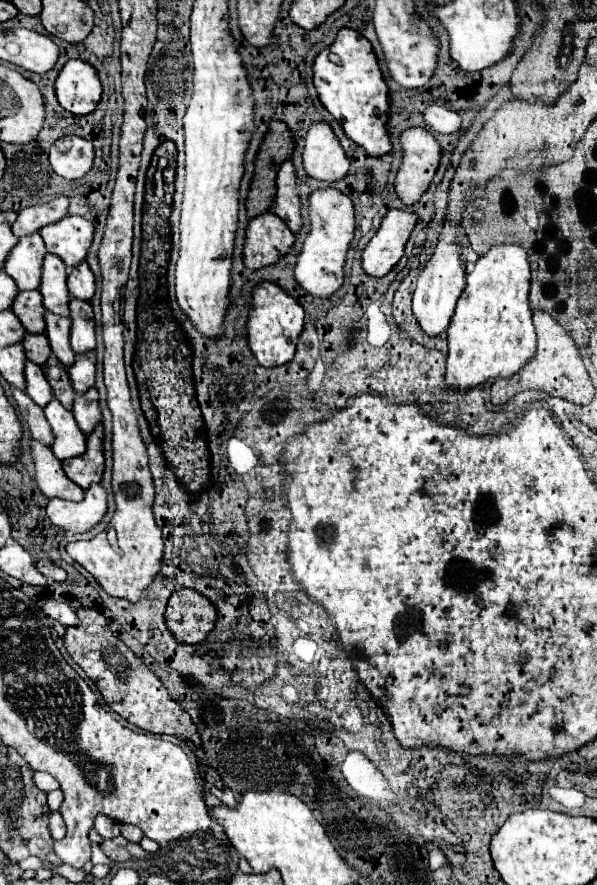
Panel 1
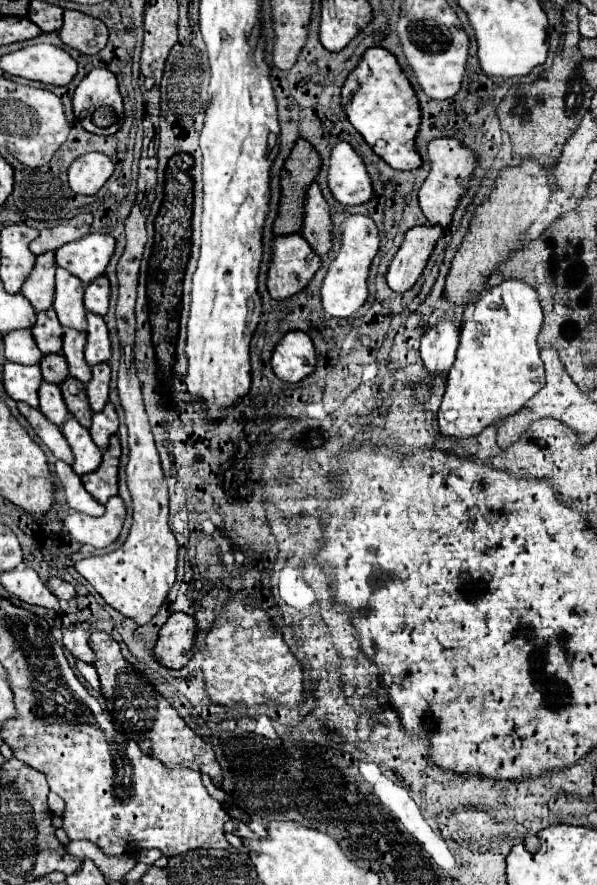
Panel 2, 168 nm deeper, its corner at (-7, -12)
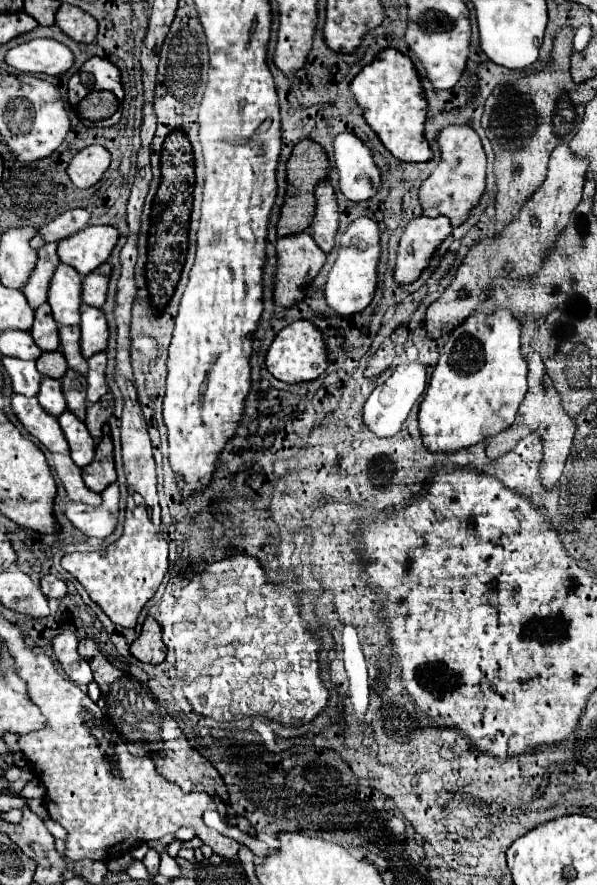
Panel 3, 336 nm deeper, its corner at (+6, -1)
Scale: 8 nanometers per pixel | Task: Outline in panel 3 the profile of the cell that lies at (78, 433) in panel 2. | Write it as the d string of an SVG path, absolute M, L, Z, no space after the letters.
M70 411L58 417L58 423L70 445L70 457L78 467L86 467L94 459L94 439L90 437L86 425L78 421Z

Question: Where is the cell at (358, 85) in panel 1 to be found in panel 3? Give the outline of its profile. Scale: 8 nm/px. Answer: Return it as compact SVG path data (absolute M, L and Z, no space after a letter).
M382 49L370 65L366 65L350 83L358 107L364 111L366 123L376 131L382 145L400 161L428 161L432 157L424 139L426 97L412 61L396 49Z

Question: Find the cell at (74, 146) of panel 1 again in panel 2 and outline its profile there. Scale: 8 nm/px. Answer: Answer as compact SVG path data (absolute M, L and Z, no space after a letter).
M99 152L85 154L77 158L69 168L69 186L77 194L97 194L103 184L111 178L115 164Z

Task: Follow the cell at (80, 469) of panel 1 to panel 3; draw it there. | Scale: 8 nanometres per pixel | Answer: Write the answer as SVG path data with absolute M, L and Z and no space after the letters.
M104 427L104 437L98 445L96 445L96 455L94 461L86 467L82 467L82 479L84 485L90 491L102 493L102 489L106 489L110 483L116 481L116 471L114 471L114 455L112 455L112 437L110 437L110 429Z

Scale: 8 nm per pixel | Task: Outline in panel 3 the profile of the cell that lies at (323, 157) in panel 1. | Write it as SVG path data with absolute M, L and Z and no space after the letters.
M340 133L334 139L334 161L338 169L340 191L350 201L366 201L380 187L380 171L370 149L352 133Z

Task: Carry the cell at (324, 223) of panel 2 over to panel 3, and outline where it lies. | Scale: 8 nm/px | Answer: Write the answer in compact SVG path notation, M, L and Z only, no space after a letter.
M320 181L316 185L314 197L316 209L308 233L324 253L330 253L330 249L334 247L334 235L338 231L338 205L334 199L332 185L328 181Z

